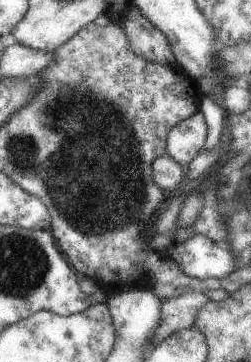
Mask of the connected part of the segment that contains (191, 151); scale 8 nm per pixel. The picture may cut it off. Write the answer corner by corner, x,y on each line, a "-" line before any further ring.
197,110
174,125
167,134
166,153
185,169
203,149
208,134
204,115

